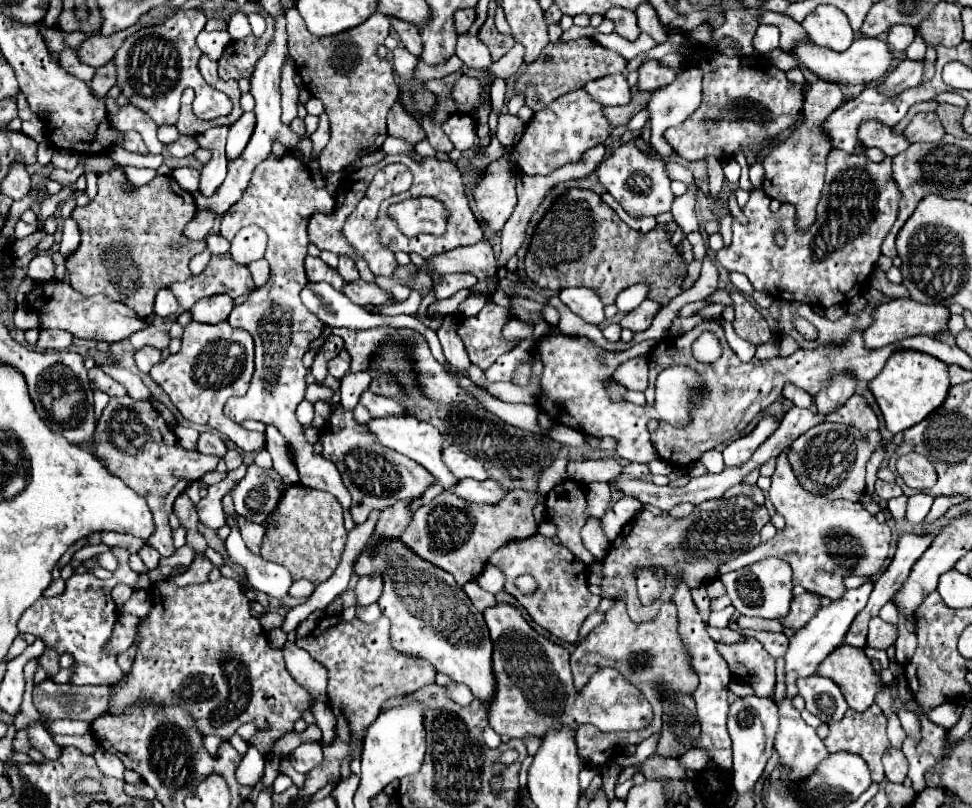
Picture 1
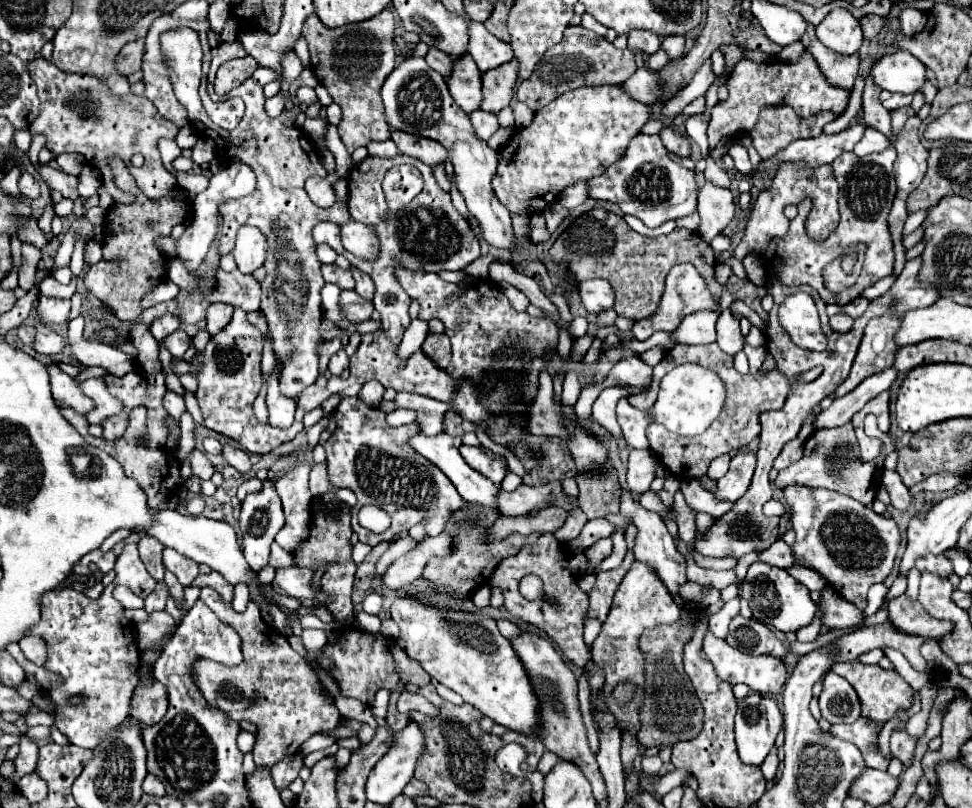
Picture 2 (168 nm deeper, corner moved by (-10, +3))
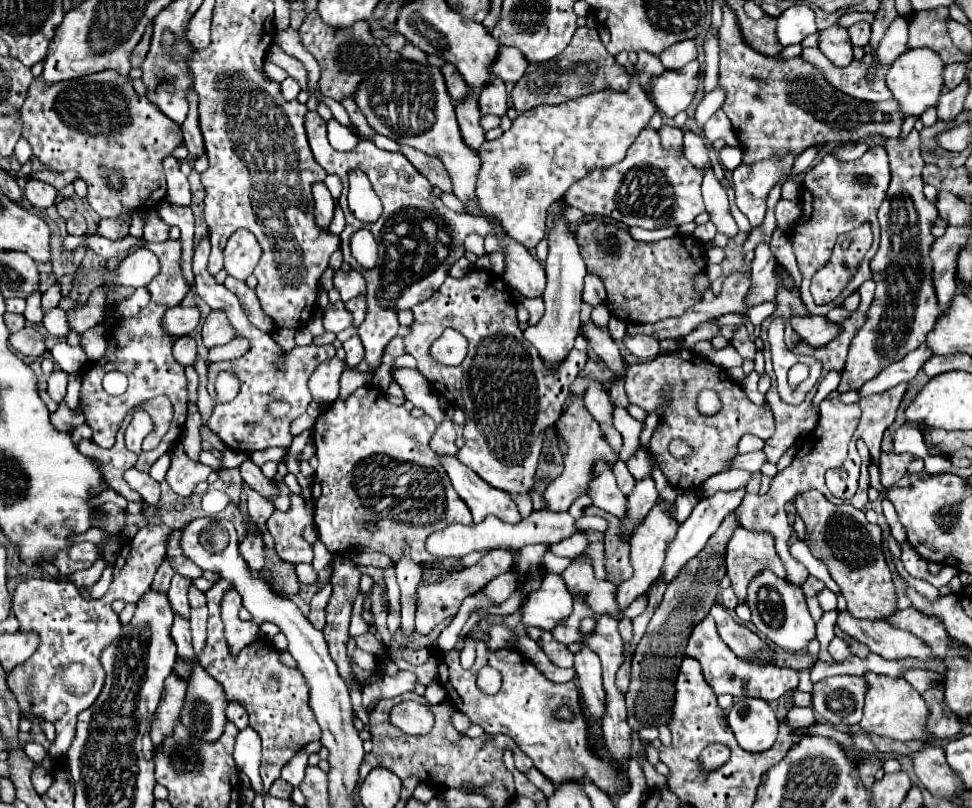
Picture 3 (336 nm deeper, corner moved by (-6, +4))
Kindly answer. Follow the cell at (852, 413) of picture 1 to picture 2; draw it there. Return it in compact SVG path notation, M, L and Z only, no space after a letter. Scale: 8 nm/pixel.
M890 391L878 395L876 399L872 399L870 403L866 403L866 405L854 415L852 423L854 423L854 429L856 429L858 435L862 435L864 417L870 415L870 413L876 415L876 419L878 419L878 429L880 429L882 433L888 433L888 429L890 429L890 409L888 409L888 401L890 401Z

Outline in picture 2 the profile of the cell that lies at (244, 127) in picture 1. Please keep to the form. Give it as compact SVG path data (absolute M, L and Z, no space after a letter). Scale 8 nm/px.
M280 91L280 93L276 93L274 97L270 97L270 99L266 101L266 111L268 111L268 115L278 117L278 115L282 113L286 101L292 101L294 105L298 105L298 99L296 99L292 93L288 93L288 91Z

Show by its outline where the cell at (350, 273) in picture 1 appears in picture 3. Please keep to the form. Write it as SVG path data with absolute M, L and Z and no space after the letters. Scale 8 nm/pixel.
M360 294L358 298L346 302L346 308L354 314L354 324L360 326L362 324L362 318L366 316L366 294Z

